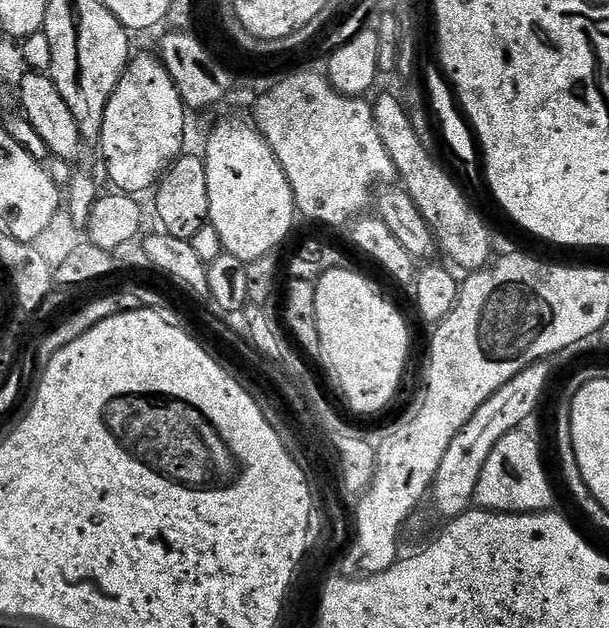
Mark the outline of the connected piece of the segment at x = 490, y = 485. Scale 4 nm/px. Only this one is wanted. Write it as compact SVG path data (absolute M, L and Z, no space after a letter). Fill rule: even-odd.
M526 432L505 434L492 448L484 472L480 472L480 484L476 484L474 501L483 510L499 510L505 514L537 514L540 510L551 509L554 503L554 490L542 463L538 446Z

